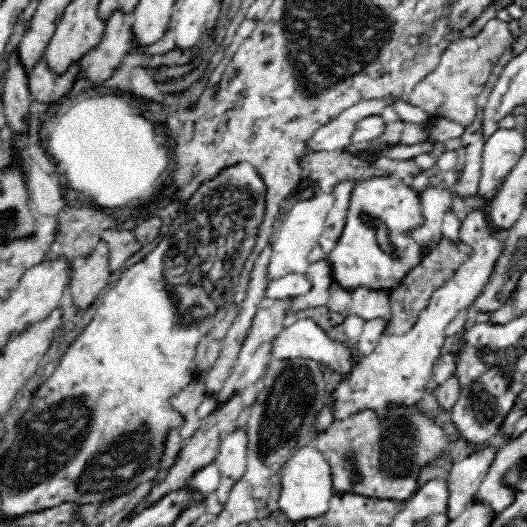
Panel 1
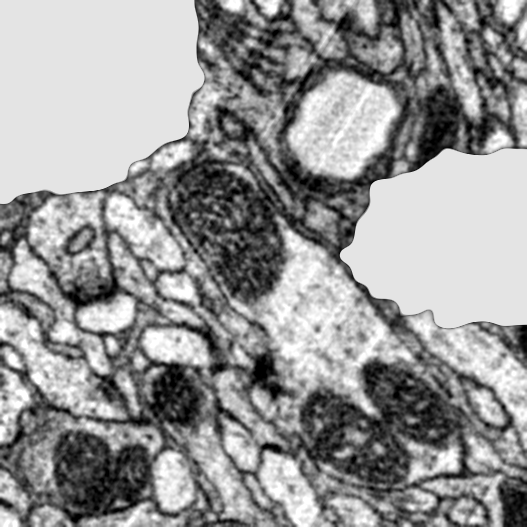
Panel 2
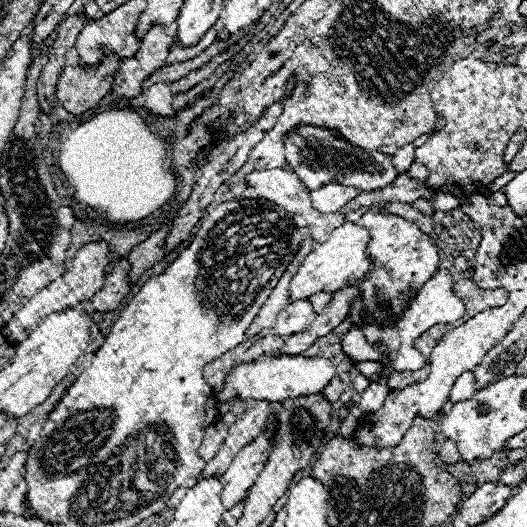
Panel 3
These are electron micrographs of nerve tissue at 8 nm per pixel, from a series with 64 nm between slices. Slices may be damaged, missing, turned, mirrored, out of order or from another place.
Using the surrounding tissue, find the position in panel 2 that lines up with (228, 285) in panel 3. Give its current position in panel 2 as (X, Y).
(238, 246)

